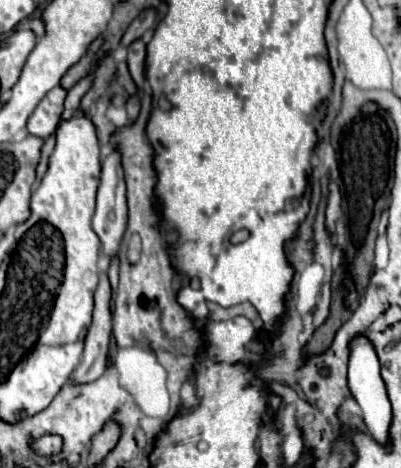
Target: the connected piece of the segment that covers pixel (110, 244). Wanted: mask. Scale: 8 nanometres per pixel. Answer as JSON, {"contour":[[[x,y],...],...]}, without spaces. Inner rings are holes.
{"contour":[[[112,150],[108,158],[102,162],[102,178],[96,200],[96,214],[92,220],[92,228],[102,240],[102,254],[112,258],[118,252],[122,234],[128,222],[128,206],[126,206],[126,182],[122,156],[118,150]]]}

